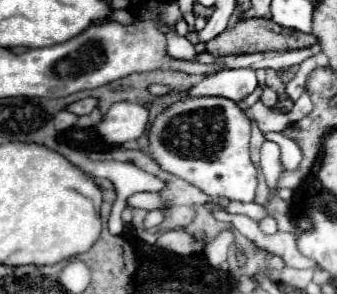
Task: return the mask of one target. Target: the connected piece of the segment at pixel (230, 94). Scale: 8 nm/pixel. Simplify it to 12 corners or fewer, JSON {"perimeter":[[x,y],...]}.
{"perimeter":[[224,69],[190,95],[244,101],[254,93],[254,69]]}

